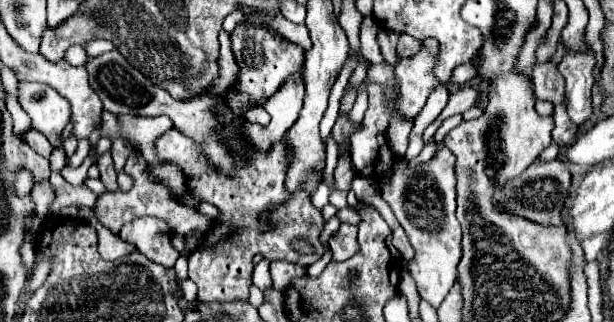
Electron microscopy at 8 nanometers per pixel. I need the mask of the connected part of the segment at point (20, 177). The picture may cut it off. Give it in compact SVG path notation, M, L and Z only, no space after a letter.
M20 170L16 174L16 190L18 194L28 194L32 190L32 176L28 170Z

